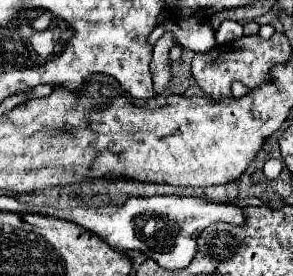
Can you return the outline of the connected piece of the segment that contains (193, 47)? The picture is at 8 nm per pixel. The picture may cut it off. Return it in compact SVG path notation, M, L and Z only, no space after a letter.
M167 19L160 25L163 26L155 27L149 35L148 41L152 46L163 35L164 31L172 31L176 35L176 41L180 41L182 47L186 47L194 53L210 51L216 45L214 31L212 31L210 23L200 23L196 19L188 19L188 21Z

